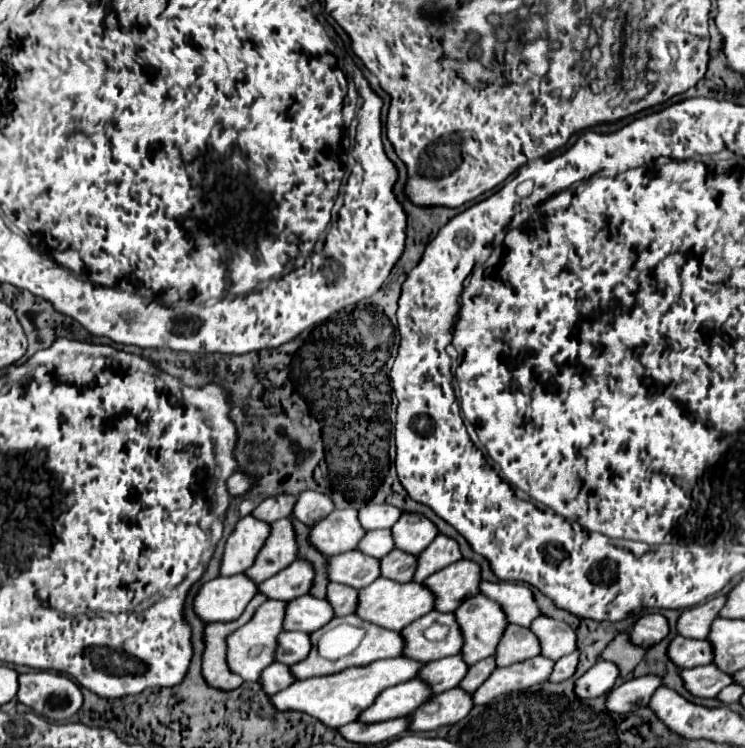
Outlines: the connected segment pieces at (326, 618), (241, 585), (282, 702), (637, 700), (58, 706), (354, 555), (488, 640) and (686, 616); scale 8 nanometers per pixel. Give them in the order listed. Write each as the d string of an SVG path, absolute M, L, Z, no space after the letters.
M310 594L298 596L296 600L290 600L286 604L284 612L284 630L300 630L300 632L314 632L318 628L306 628L306 626L324 626L334 618L332 608L326 600L314 598Z
M244 574L228 578L218 576L200 586L192 608L194 614L206 624L238 620L256 592L256 584Z
M402 656L400 658L390 658L390 660L378 660L378 662L368 664L368 666L346 668L338 674L292 682L288 688L270 696L270 702L278 712L284 712L284 710L306 712L306 714L318 718L322 724L326 724L330 728L340 728L348 722L354 722L358 718L358 712L362 712L362 708L368 708L374 702L374 698L382 690L386 690L388 686L412 680L418 674L420 666L422 666L420 662L406 660Z
M642 676L636 680L628 680L618 688L612 688L606 694L606 710L616 712L616 714L626 714L632 712L640 706L646 706L652 692L660 686L658 676Z
M26 672L18 676L18 700L50 722L68 720L82 706L76 682L56 672Z
M350 550L344 554L328 556L328 580L352 586L356 590L372 584L378 578L378 560Z
M478 594L464 600L454 610L454 616L464 638L460 650L462 660L470 666L492 656L494 648L498 646L498 636L502 636L502 628L506 628L502 608Z
M716 596L700 606L684 610L676 622L676 632L684 638L706 638L706 634L710 632L710 624L714 618L718 618L718 612L724 606L724 602L726 596Z

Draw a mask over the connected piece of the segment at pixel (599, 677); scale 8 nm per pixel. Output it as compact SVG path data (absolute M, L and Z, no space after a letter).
M598 660L584 676L574 682L574 694L578 698L598 698L604 696L618 678L618 666L606 660Z

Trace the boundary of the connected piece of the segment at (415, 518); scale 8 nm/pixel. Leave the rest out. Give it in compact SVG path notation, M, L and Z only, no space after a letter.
M402 514L400 520L392 526L394 548L406 554L420 554L434 538L438 530L428 518L418 514Z

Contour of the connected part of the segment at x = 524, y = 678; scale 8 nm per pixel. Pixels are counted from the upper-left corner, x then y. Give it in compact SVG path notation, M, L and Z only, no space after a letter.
M534 656L530 660L518 662L510 668L496 668L486 682L472 694L474 706L478 704L488 704L492 698L506 694L506 692L516 692L516 690L526 690L534 684L546 682L550 672L552 672L554 662L544 658L544 656Z

